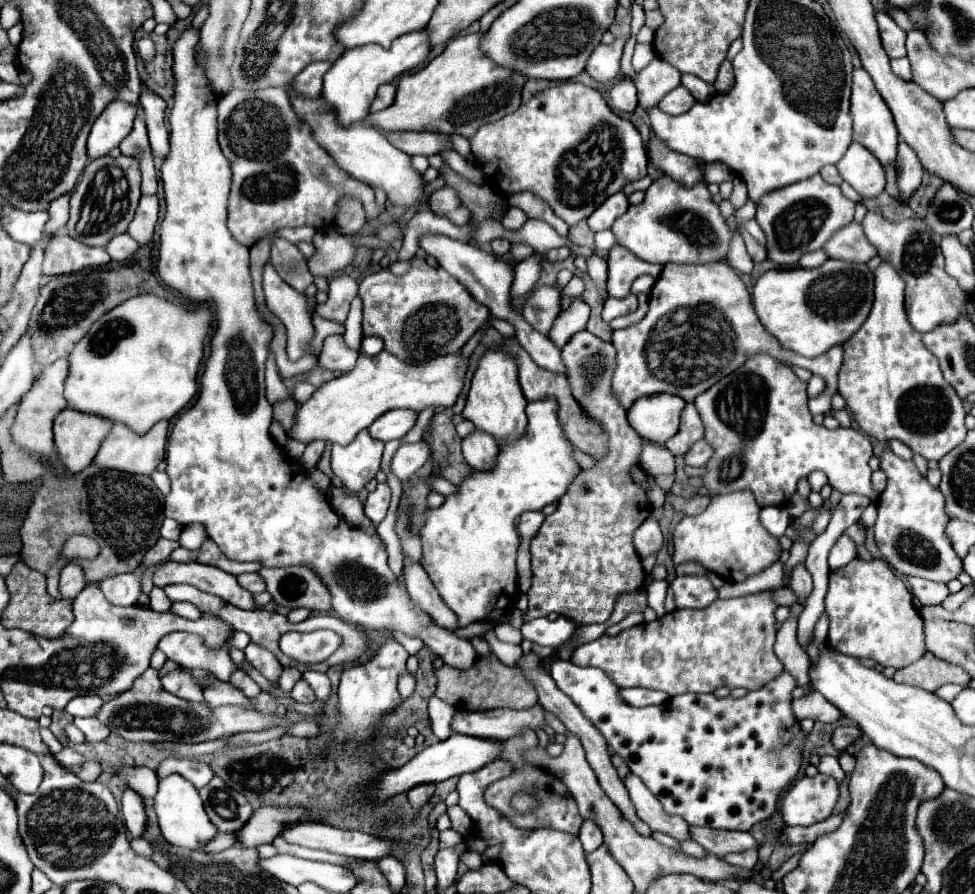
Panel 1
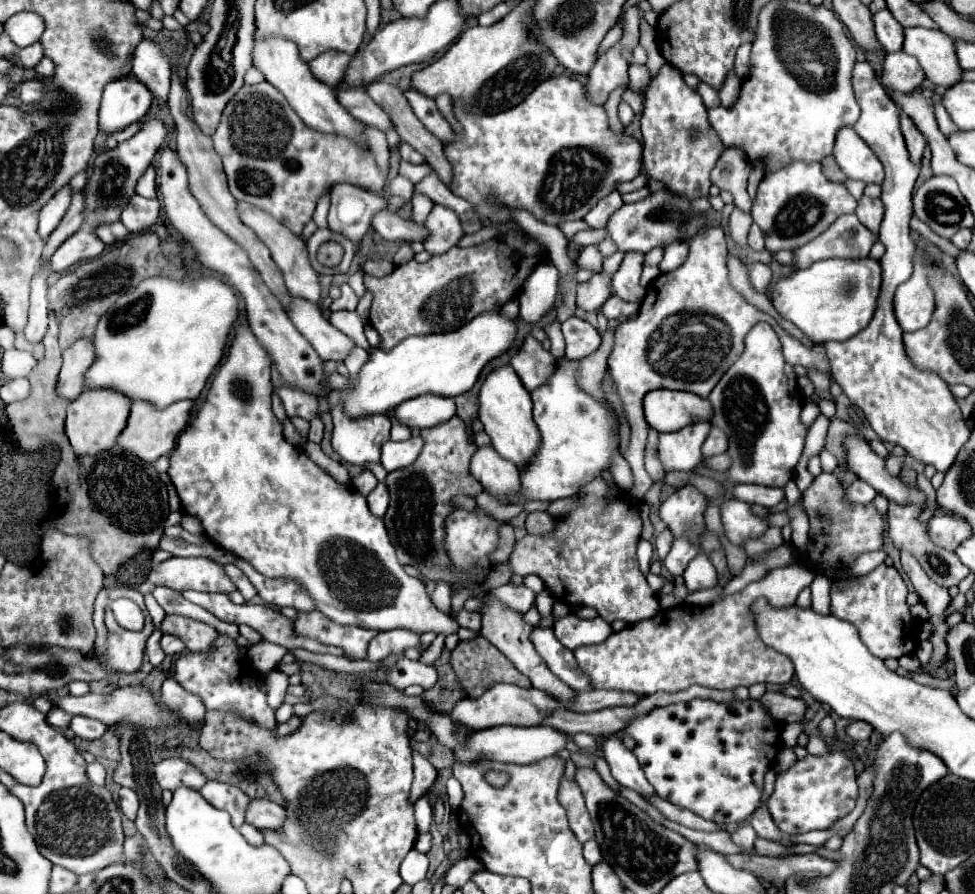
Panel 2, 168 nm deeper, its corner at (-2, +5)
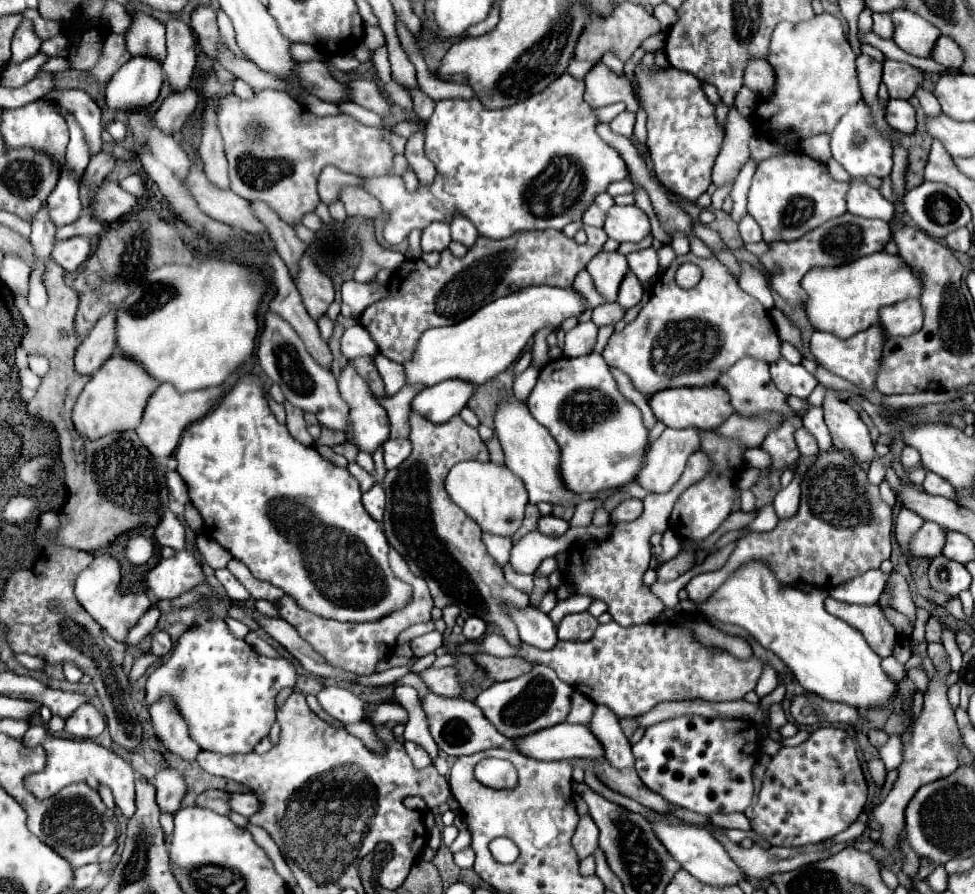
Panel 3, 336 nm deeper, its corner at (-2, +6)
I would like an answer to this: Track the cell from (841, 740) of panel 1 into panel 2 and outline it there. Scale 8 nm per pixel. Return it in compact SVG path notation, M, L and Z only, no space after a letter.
M854 721L854 723L846 729L846 733L848 733L854 741L866 741L866 739L870 739L870 735L872 735L872 725L866 723L866 721Z

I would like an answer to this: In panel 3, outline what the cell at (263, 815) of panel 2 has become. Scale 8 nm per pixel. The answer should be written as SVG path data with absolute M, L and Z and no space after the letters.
M232 792L230 794L230 808L246 818L260 810L260 800L252 792Z

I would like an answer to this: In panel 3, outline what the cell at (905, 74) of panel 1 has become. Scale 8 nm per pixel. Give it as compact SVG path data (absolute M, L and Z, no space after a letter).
M886 60L884 62L884 74L882 82L888 86L890 98L900 98L908 100L916 94L916 90L924 82L924 72L918 68L906 64L906 62L896 62L896 60Z

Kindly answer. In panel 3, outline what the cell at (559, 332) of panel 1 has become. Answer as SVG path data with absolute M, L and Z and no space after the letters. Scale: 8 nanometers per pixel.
M600 252L586 266L594 280L594 288L606 302L614 302L620 286L620 278L628 272L626 256L618 252Z

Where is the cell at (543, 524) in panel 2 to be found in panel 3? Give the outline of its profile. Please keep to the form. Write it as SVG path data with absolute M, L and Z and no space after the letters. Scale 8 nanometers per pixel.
M540 516L540 520L538 520L538 532L546 534L546 536L562 536L568 528L570 528L570 524L556 516Z

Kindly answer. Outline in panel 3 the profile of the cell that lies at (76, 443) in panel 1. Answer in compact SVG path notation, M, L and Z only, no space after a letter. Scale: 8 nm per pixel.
M112 356L84 386L82 394L76 400L74 412L72 412L72 422L74 428L80 436L88 440L98 440L106 434L112 432L128 432L134 430L140 424L144 406L146 406L146 396L160 384L154 384L134 360L126 360L124 356Z

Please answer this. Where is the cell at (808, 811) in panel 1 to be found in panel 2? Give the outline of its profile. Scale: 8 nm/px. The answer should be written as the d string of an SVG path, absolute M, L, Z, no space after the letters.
M836 749L824 755L806 755L788 771L776 775L774 793L768 799L768 811L786 835L802 835L814 829L830 829L838 819L850 813L858 799L858 783L852 761Z

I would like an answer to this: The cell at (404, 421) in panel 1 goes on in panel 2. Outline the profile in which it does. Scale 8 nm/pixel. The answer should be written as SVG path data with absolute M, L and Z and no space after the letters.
M426 393L426 397L416 397L414 401L406 401L398 405L396 419L406 427L434 427L442 421L448 421L456 415L456 403L452 397L434 397L434 393Z

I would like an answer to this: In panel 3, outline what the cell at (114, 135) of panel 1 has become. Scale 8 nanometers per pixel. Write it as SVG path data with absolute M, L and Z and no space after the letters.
M130 58L108 82L106 104L110 110L134 112L156 102L162 86L162 64L150 58Z

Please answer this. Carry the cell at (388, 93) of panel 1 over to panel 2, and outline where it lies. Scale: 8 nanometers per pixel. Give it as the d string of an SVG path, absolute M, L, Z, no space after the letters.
M372 81L370 85L366 85L366 93L374 99L374 103L376 103L378 107L382 107L382 109L388 113L388 117L392 119L392 125L394 125L396 133L400 135L400 139L402 139L404 143L410 143L418 153L422 153L424 159L426 159L426 163L428 163L428 165L440 175L440 179L448 185L450 179L452 179L452 167L450 167L450 163L448 163L446 157L444 157L442 141L440 141L438 137L434 137L434 135L420 123L420 119L414 115L412 107L408 105L408 101L406 101L406 97L404 97L404 91L398 89L396 85L388 85L388 83L384 83L384 81Z

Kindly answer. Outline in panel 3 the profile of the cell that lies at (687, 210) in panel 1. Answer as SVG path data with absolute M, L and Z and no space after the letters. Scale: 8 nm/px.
M612 206L606 216L604 230L608 238L618 242L640 242L652 234L650 218L638 206Z

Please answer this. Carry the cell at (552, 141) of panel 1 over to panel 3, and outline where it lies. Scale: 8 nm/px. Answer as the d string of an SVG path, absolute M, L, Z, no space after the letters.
M562 74L542 92L530 96L530 100L522 100L522 104L514 104L502 110L488 110L478 102L478 98L452 98L436 102L434 114L426 124L424 144L426 158L430 158L436 166L434 182L428 186L418 186L416 192L406 192L404 180L400 176L364 180L364 188L374 192L382 208L386 208L386 242L400 244L410 234L410 230L422 230L434 220L450 222L454 212L468 216L482 236L494 240L512 236L520 230L562 230L570 222L580 222L582 214L598 194L606 192L612 182L624 180L628 176L628 168L620 154L598 136L598 118L584 102L582 92L582 80L576 80L570 74Z

